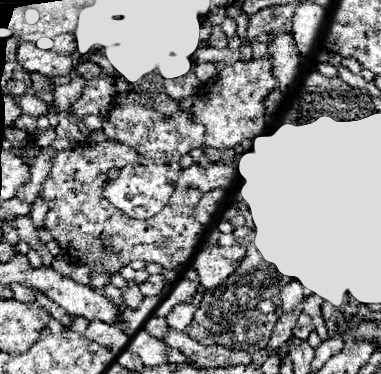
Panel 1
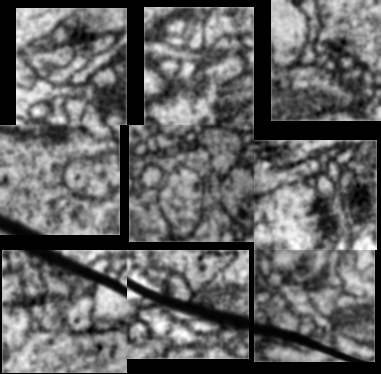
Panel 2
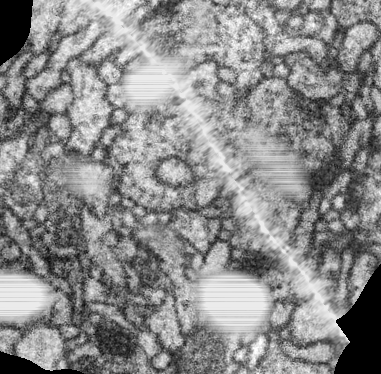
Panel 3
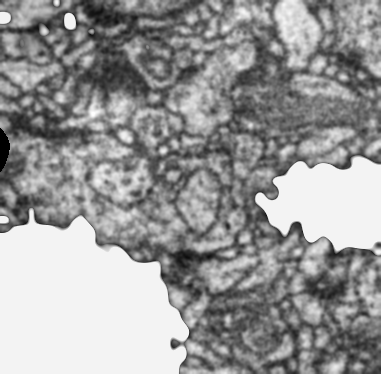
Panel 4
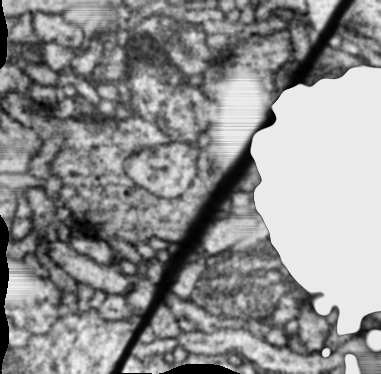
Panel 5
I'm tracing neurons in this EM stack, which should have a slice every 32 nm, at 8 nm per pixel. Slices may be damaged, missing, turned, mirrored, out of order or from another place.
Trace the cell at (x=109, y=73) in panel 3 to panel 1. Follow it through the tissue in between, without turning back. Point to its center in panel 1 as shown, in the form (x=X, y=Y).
(x=133, y=297)

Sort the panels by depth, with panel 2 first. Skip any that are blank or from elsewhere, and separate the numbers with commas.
2, 4, 5, 1, 3

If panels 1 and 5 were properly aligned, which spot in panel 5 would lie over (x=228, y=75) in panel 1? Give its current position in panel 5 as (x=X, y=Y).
(x=241, y=49)

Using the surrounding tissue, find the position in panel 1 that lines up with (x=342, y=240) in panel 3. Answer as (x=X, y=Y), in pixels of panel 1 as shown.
(x=240, y=16)

